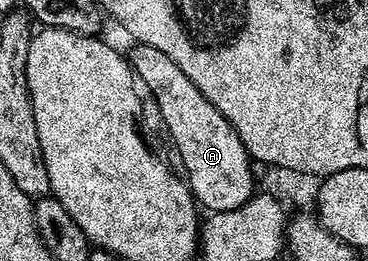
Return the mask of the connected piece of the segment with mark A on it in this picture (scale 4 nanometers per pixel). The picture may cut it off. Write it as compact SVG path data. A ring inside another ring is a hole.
M134 43L131 48L128 51L130 65L144 87L146 82L147 89L154 94L158 115L182 158L181 170L195 200L210 213L240 209L240 205L256 193L256 187L255 168L236 129L232 129L224 113L220 113L220 109L216 109L216 105L212 105L212 101L208 101L208 97L204 97L204 93L200 93L188 77L184 77L183 71L170 60L168 53L160 53L160 49L152 49L152 45L143 43Z

